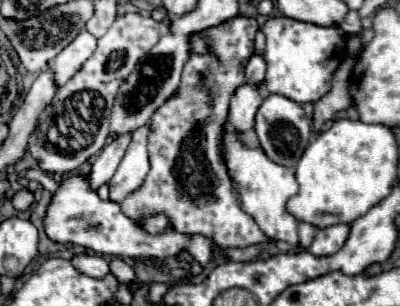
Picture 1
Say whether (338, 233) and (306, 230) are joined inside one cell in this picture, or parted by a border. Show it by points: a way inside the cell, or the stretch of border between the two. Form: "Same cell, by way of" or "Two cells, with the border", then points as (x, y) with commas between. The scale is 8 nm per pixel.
Two cells, with the border (307, 250), (309, 248), (309, 245), (311, 245), (311, 243), (313, 242), (313, 239), (315, 238), (315, 235), (317, 234), (318, 230)

